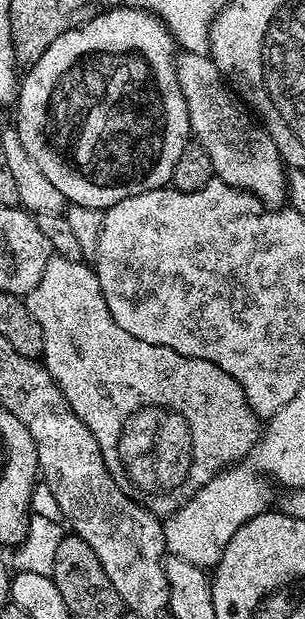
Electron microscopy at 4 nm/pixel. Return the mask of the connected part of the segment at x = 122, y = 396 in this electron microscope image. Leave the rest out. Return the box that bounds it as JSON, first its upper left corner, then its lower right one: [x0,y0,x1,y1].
[24,256,260,516]

